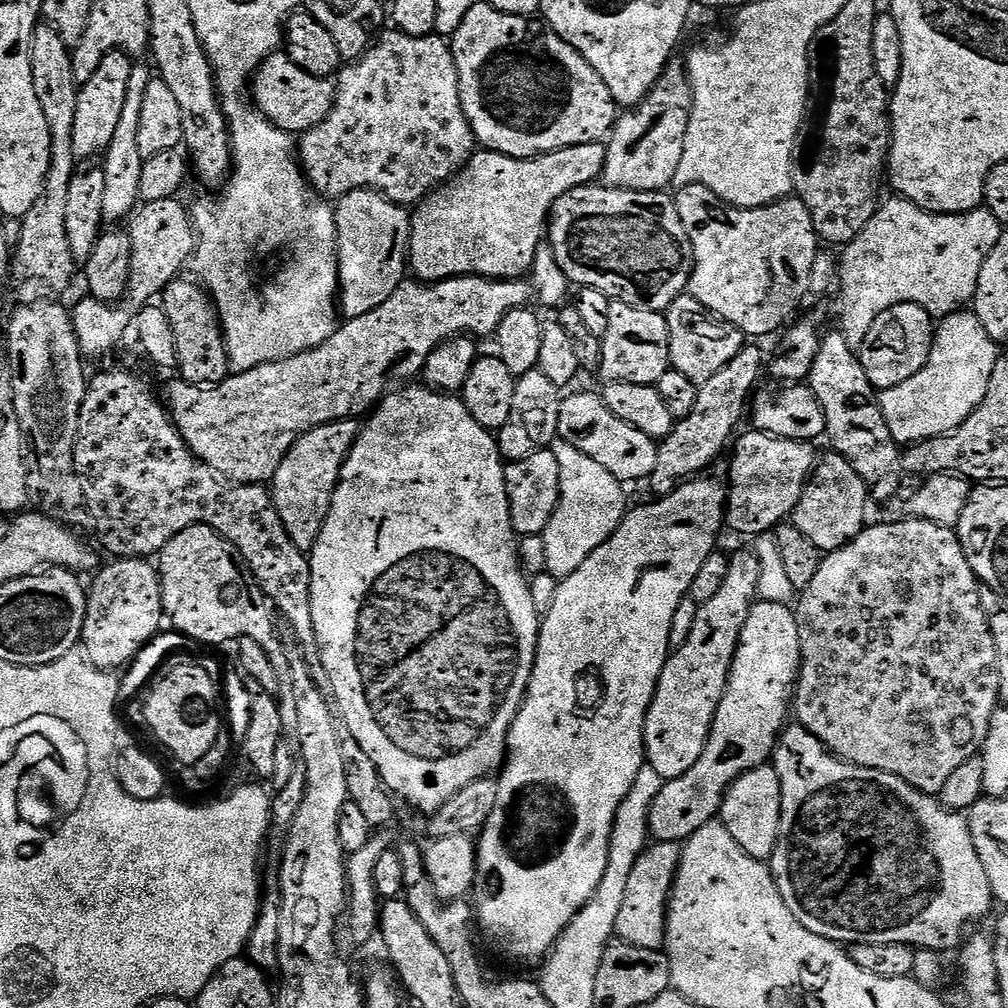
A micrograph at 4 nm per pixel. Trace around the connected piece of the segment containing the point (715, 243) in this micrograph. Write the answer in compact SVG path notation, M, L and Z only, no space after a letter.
M701 184L686 185L685 188L681 188L675 193L674 199L678 206L678 218L682 218L682 226L686 226L686 234L690 238L690 246L694 254L690 295L698 298L698 302L702 302L702 306L706 306L713 316L742 329L745 337L760 338L756 336L768 336L771 332L776 331L779 333L793 319L791 316L795 314L796 307L804 299L809 299L810 296L808 290L810 286L810 270L814 270L814 258L818 251L818 237L814 230L814 222L810 218L810 210L806 210L804 203L795 198L777 200L775 204L767 204L765 208L736 208L734 205L725 202L725 200L720 200L718 194L714 194L714 190L710 190Z

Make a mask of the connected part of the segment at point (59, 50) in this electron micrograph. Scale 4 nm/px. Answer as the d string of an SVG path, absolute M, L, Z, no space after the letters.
M39 23L32 35L32 53L30 54L30 66L32 67L32 77L34 78L34 94L38 94L38 106L42 106L42 114L46 117L46 126L50 130L50 148L52 150L52 161L48 167L48 173L44 179L44 185L42 186L42 194L38 194L38 202L34 202L34 206L30 206L28 213L22 217L22 223L24 224L20 228L20 237L15 237L14 240L14 272L15 275L25 276L28 280L41 280L44 284L49 284L52 288L64 288L72 280L72 275L77 275L78 262L73 259L70 254L69 239L66 238L66 193L70 190L70 178L78 171L78 158L74 154L74 117L78 111L78 94L80 88L76 82L76 71L72 65L72 52L70 46L66 42L62 42L62 38L58 34L58 30L54 30L49 24Z

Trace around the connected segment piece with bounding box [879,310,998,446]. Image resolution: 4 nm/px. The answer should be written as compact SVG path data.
M961 310L943 317L935 325L930 358L914 378L906 378L902 386L883 389L879 393L882 414L897 444L907 446L917 440L954 432L986 398L990 374L994 374L998 345L986 334L986 326L975 311Z

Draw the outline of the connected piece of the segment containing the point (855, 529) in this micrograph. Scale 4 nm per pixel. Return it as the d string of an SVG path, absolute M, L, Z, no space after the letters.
M832 450L829 453L829 456L819 457L812 478L790 517L791 523L796 524L798 530L802 530L802 534L806 534L806 538L810 538L810 542L814 542L814 546L818 546L824 554L836 552L858 538L860 531L866 527L867 520L864 519L868 516L870 505L870 489L862 478L858 478L858 470L854 470L854 466L850 466L839 452Z

